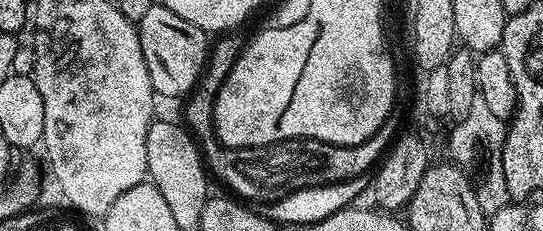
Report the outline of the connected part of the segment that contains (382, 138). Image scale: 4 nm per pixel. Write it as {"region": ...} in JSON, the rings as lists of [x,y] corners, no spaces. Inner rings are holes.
{"region":[[[227,31],[215,40],[218,41],[215,45],[213,42],[209,46],[205,70],[210,72],[210,77],[202,74],[198,82],[202,89],[195,85],[185,102],[185,105],[190,108],[190,118],[185,121],[185,124],[196,138],[209,172],[213,176],[215,173],[224,184],[231,185],[235,189],[233,192],[239,198],[253,203],[278,201],[284,195],[292,191],[300,191],[304,187],[351,181],[373,170],[379,164],[380,158],[387,152],[392,141],[389,128],[386,127],[379,129],[359,145],[333,145],[307,137],[299,137],[296,141],[278,141],[274,145],[257,145],[251,149],[229,149],[222,144],[218,140],[217,133],[214,132],[214,125],[206,125],[206,121],[202,121],[202,113],[206,113],[206,97],[216,100],[220,87],[226,82],[232,67],[242,54],[244,40],[242,41],[240,34],[241,32],[238,31]]]}

